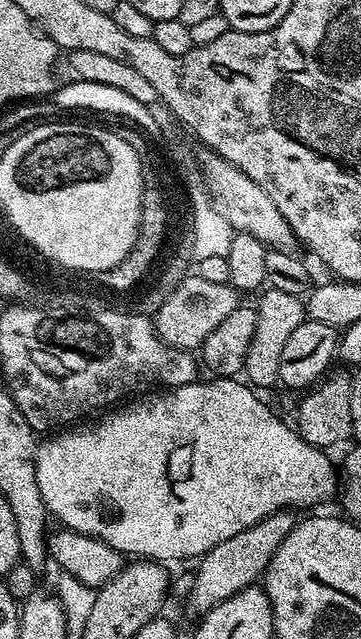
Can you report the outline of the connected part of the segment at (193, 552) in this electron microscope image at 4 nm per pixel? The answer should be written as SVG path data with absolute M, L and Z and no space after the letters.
M214 377L211 383L195 381L175 387L162 389L157 393L150 393L147 399L135 398L135 403L127 402L127 407L119 406L119 411L111 410L111 415L103 414L99 423L87 422L87 427L79 426L77 429L62 429L51 434L46 444L44 442L37 448L35 457L36 480L40 487L40 494L44 499L49 514L59 519L61 526L68 531L75 531L93 539L104 541L112 545L112 549L122 552L126 557L137 557L151 561L167 561L166 559L194 559L206 555L220 541L228 541L228 537L236 537L236 533L244 533L252 525L256 525L269 515L277 511L295 509L294 507L310 507L313 503L322 503L325 499L335 498L340 487L340 475L334 472L334 463L329 459L327 452L320 447L308 445L298 436L297 430L290 427L269 407L258 400L259 392L245 382L237 383L234 377Z

